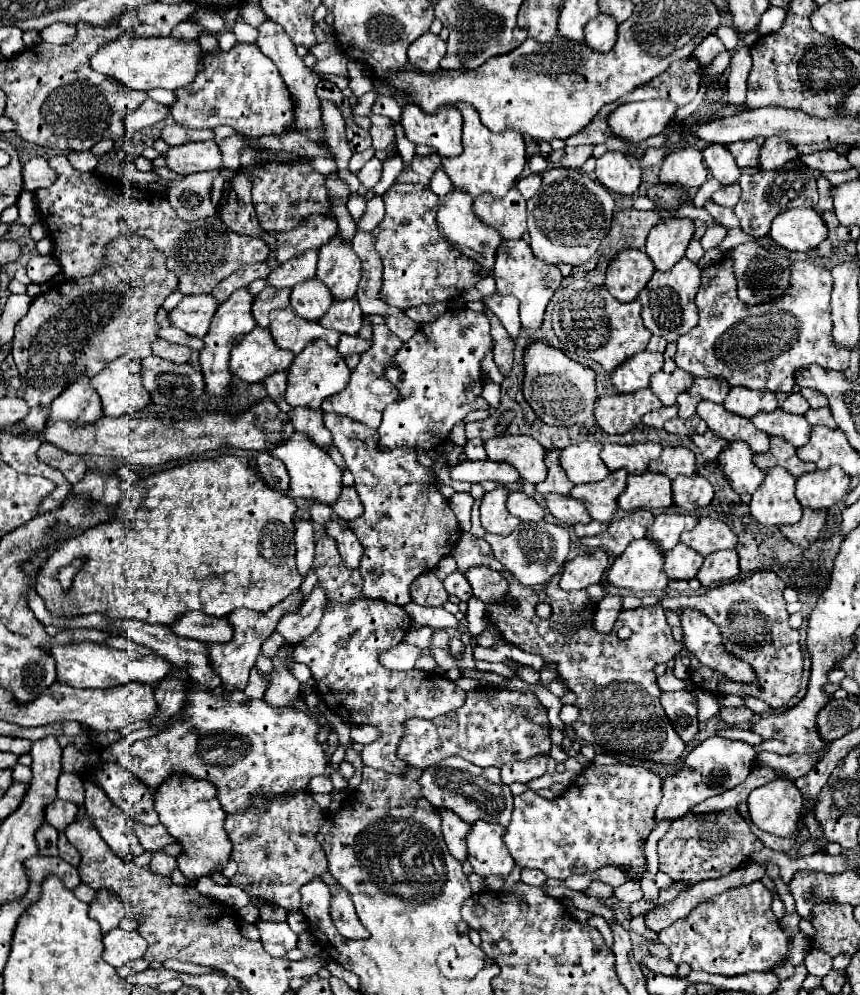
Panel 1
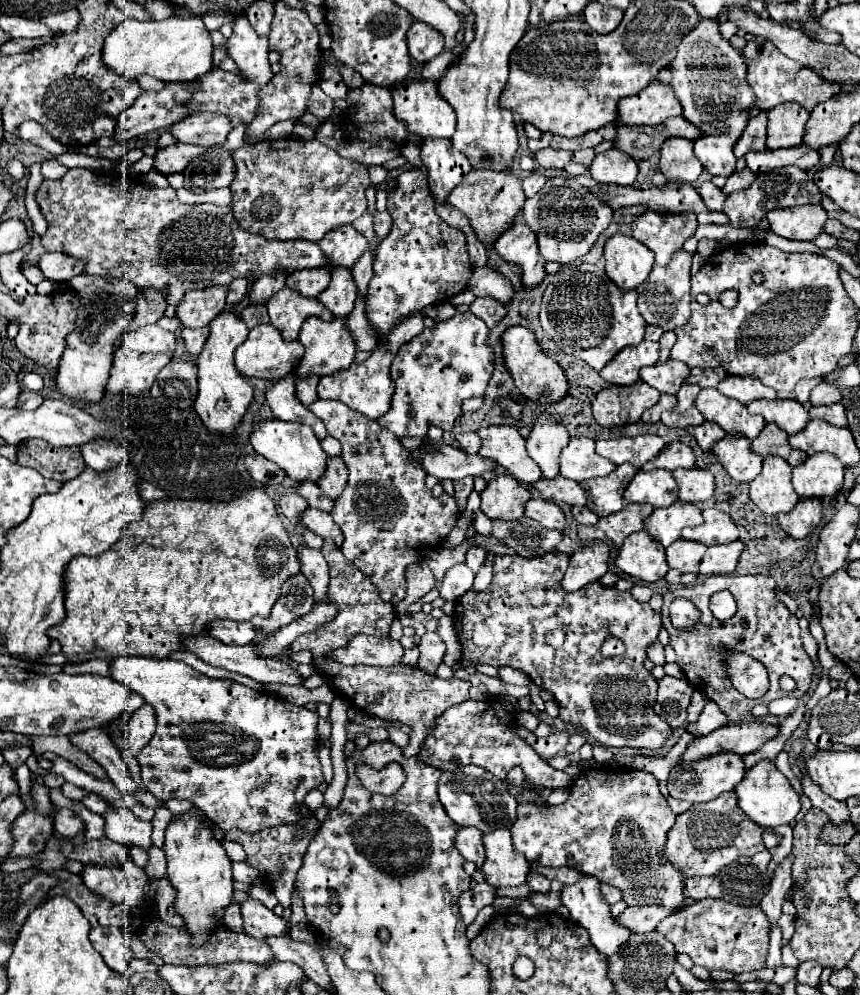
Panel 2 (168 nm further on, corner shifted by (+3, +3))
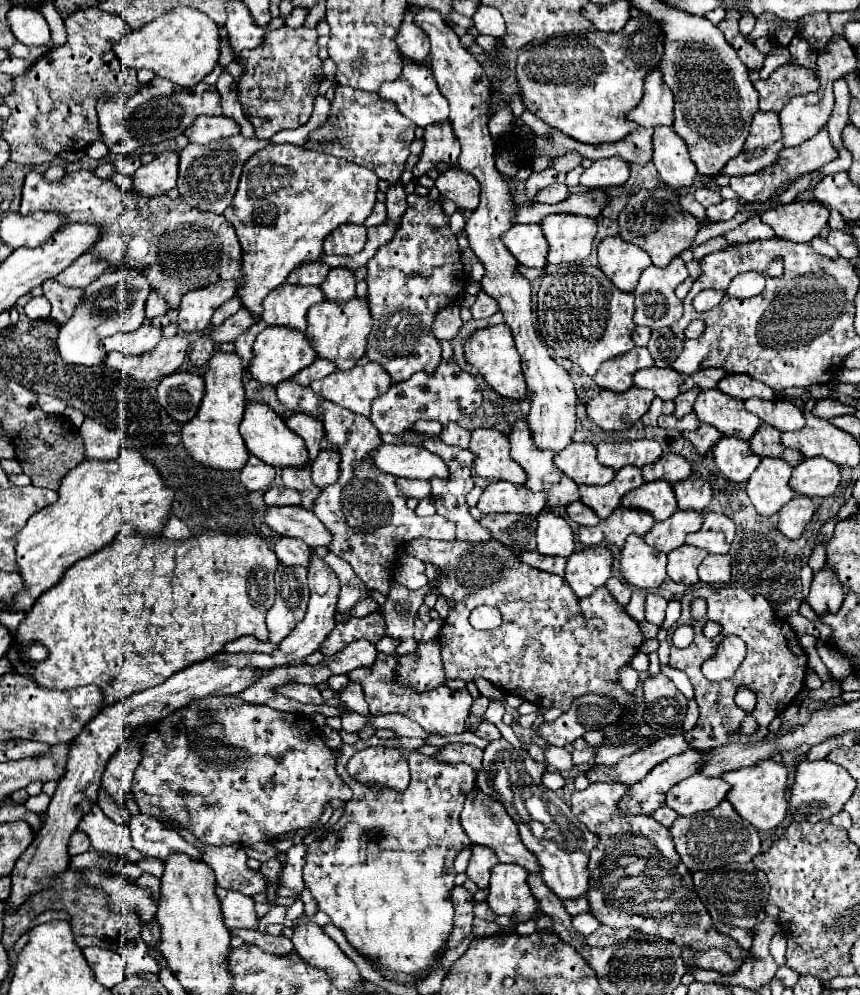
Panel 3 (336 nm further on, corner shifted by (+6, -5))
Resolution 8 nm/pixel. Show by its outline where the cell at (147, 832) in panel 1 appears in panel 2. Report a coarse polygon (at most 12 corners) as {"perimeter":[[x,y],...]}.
{"perimeter":[[126,808],[104,818],[106,838],[152,846],[152,824]]}

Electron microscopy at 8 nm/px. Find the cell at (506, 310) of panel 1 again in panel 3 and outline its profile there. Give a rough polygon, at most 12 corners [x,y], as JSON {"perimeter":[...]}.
{"perimeter":[[449,120],[427,126],[415,176],[457,162],[461,148]]}

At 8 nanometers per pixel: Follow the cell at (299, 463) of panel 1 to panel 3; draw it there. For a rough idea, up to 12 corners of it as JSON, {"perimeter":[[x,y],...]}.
{"perimeter":[[247,402],[241,436],[269,466],[307,466],[307,448],[267,404]]}

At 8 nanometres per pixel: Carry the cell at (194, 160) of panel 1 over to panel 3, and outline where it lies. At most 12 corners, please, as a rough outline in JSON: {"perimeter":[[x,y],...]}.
{"perimeter":[[177,152],[141,166],[123,192],[161,196],[177,186]]}

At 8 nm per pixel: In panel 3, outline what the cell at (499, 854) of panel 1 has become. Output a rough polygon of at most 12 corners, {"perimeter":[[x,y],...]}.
{"perimeter":[[519,864],[491,870],[487,904],[497,916],[533,920],[541,910]]}

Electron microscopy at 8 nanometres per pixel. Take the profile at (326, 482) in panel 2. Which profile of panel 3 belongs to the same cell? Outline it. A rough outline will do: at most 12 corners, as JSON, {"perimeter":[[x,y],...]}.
{"perimeter":[[323,448],[311,462],[315,486],[339,478],[339,452]]}

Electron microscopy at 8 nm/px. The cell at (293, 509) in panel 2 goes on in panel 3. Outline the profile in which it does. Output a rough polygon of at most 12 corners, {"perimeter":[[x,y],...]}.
{"perimeter":[[287,486],[265,492],[267,506],[299,506],[301,492]]}

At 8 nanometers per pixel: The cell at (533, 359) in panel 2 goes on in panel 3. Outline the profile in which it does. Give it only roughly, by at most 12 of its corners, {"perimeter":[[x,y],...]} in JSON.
{"perimeter":[[507,324],[473,332],[463,356],[497,394],[527,398]]}

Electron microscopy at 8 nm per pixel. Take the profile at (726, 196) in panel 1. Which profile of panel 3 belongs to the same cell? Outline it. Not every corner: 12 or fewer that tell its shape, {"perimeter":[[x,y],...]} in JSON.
{"perimeter":[[827,128],[783,148],[773,166],[733,176],[743,202],[765,202],[783,184],[829,164]]}

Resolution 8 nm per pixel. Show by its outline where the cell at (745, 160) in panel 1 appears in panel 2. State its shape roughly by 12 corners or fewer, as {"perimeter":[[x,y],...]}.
{"perimeter":[[766,116],[748,120],[734,146],[736,158],[766,148]]}

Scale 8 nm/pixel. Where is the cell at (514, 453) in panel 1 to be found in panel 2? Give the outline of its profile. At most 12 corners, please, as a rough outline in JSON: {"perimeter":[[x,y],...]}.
{"perimeter":[[486,426],[480,456],[518,482],[534,484],[540,466],[512,426]]}

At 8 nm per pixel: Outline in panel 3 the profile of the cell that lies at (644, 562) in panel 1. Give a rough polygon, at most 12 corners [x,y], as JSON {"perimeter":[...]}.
{"perimeter":[[631,534],[621,574],[635,588],[659,588],[667,556]]}

